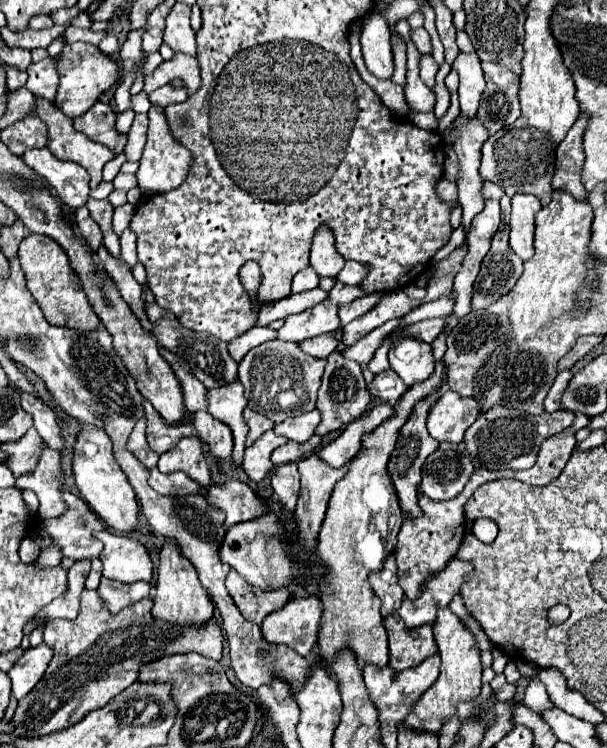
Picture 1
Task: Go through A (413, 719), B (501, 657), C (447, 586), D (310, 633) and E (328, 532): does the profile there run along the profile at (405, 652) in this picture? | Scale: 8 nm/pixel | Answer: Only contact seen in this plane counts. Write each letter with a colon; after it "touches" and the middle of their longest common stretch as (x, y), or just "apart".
A: touches (434, 639)
B: apart
C: touches (412, 627)
D: apart
E: touches (387, 641)

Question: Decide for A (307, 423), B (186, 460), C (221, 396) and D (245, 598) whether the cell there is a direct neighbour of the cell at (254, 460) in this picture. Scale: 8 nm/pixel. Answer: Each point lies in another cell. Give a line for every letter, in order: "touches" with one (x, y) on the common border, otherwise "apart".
A: touches (280, 435)
B: apart
C: touches (243, 456)
D: apart

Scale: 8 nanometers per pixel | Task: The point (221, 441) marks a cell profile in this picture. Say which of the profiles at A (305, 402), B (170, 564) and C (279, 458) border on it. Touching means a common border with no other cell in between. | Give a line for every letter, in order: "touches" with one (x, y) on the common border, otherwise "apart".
A: apart
B: apart
C: apart

